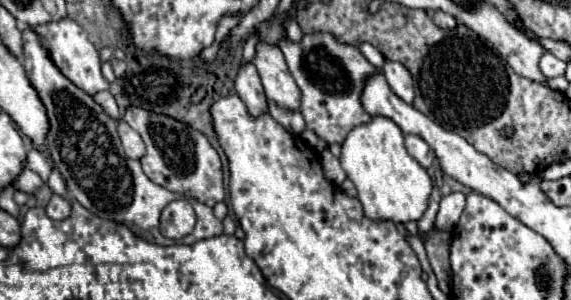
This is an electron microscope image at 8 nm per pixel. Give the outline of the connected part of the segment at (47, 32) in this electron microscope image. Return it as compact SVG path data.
M65 18L65 20L59 20L59 22L49 22L49 24L43 24L43 26L37 26L35 28L37 34L41 34L41 38L45 40L45 44L49 46L49 52L51 52L51 60L55 62L55 66L73 82L77 84L81 90L85 90L87 94L95 94L95 86L105 86L105 78L101 74L101 68L99 68L99 52L97 48L89 42L87 38L87 32L77 24L73 22L71 18Z

